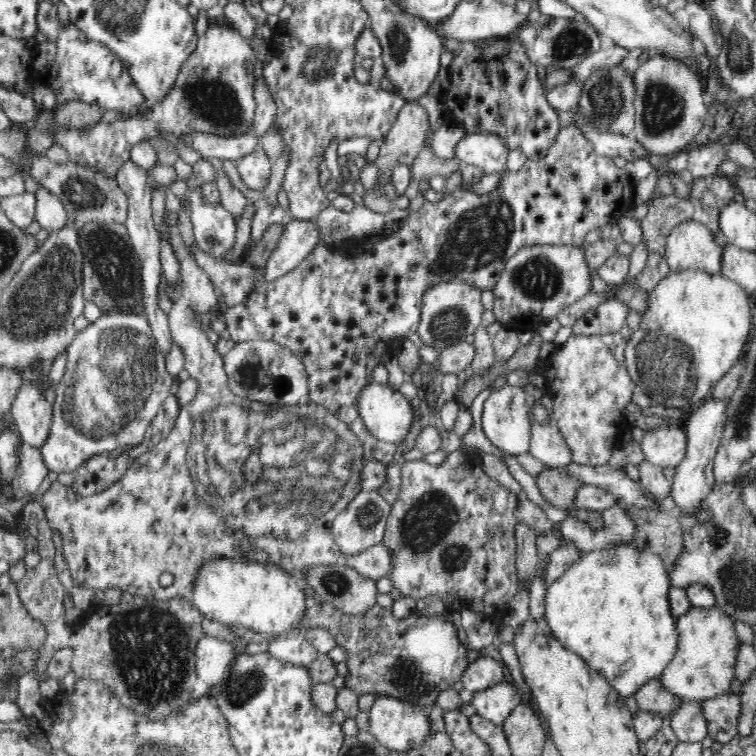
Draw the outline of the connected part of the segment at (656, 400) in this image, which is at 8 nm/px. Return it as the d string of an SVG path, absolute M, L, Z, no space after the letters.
M672 270L658 282L658 284L648 293L649 296L649 310L643 315L641 326L638 330L632 333L630 340L627 342L625 349L625 366L628 373L632 374L632 380L636 382L638 390L646 392L654 405L662 404L664 407L682 409L688 404L692 404L692 396L696 392L698 400L700 398L710 399L712 396L713 387L736 365L736 362L745 356L749 346L749 335L751 330L751 314L749 295L742 287L722 276L721 274L708 274L700 270Z

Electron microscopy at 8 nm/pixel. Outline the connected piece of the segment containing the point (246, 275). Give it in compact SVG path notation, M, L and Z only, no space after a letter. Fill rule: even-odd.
M198 245L193 250L197 265L212 279L214 289L220 292L218 297L224 297L224 304L229 308L245 302L255 284L262 280L262 268L243 261L232 263L218 259Z

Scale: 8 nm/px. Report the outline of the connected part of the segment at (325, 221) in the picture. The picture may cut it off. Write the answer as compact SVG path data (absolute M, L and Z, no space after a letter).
M356 205L352 212L342 212L328 207L319 212L313 220L319 230L322 242L332 245L334 242L348 242L356 237L369 236L375 242L399 228L409 215L406 209L391 209L387 213L376 213L364 205Z

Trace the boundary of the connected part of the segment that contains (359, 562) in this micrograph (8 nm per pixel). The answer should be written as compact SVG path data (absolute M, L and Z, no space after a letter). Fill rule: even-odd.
M382 543L371 546L358 554L341 554L340 561L358 571L360 575L374 581L388 577L392 570L392 555Z

